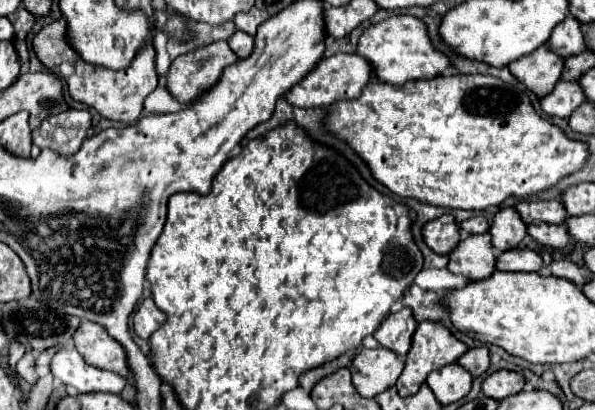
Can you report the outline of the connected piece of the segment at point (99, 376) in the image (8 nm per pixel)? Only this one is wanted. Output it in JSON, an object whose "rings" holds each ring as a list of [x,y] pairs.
{"rings":[[[62,347],[50,361],[50,371],[64,385],[74,387],[78,393],[90,391],[108,391],[120,393],[126,385],[126,379],[114,371],[104,371],[88,365],[76,349]]]}

